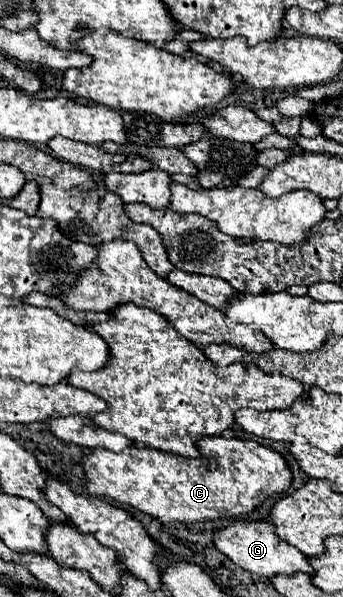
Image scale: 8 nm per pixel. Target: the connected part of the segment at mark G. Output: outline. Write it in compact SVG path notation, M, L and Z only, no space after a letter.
M242 519L230 521L224 529L214 531L212 543L234 565L238 565L250 573L256 573L256 575L272 577L272 575L292 575L296 571L314 573L314 569L310 567L306 557L296 547L290 547L286 541L282 541L274 533L274 525L266 523L266 521L242 521Z

